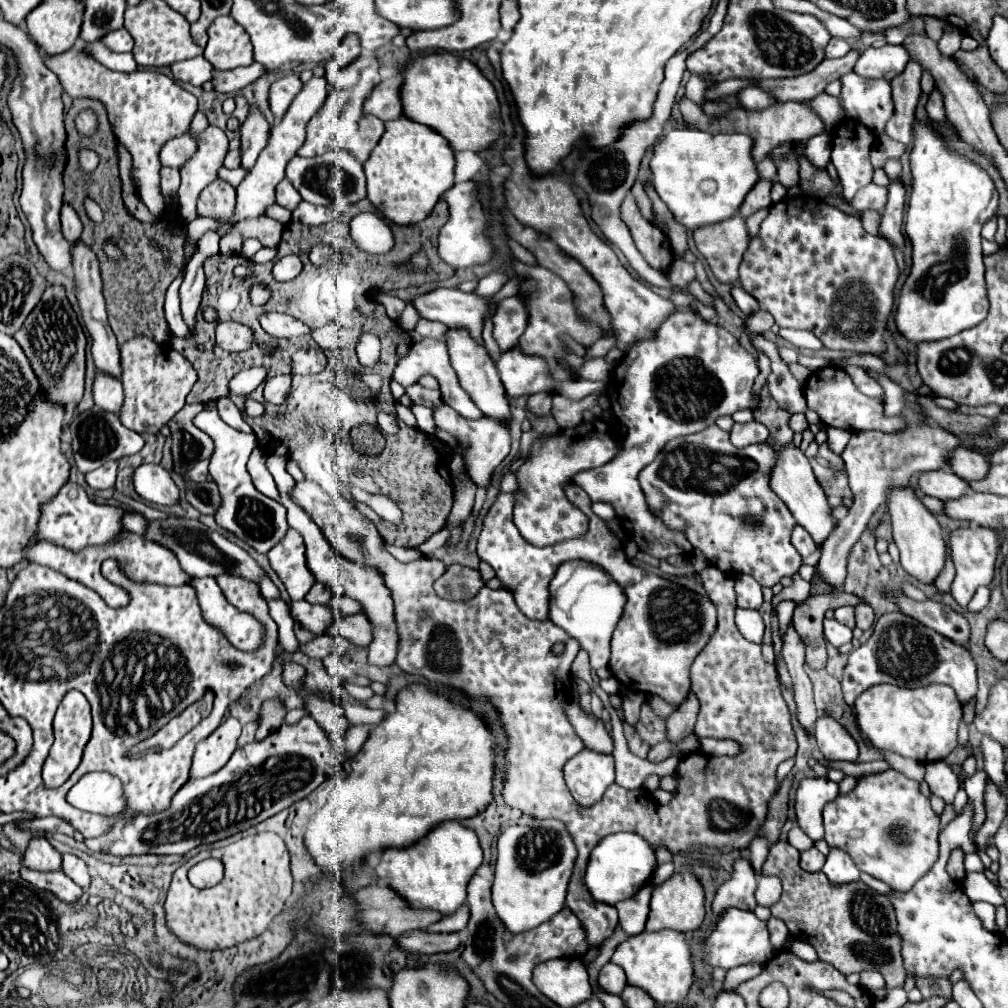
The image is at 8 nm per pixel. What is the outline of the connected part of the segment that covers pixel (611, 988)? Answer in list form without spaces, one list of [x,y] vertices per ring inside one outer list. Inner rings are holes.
[[[608,962],[606,966],[602,966],[596,984],[600,986],[600,990],[604,990],[606,994],[614,994],[618,996],[624,988],[626,988],[626,976],[624,970],[612,962]]]

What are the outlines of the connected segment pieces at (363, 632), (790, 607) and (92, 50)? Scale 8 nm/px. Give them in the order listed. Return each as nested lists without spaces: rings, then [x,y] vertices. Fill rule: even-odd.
[[[364,614],[348,616],[348,620],[340,620],[340,624],[332,626],[334,636],[344,636],[358,646],[370,646],[372,642],[372,622]]]
[[[782,600],[782,602],[776,606],[778,618],[780,618],[780,632],[782,632],[782,634],[784,634],[788,622],[790,622],[790,618],[792,618],[792,612],[794,612],[796,606],[798,606],[798,602],[794,602],[794,600]]]
[[[100,41],[86,44],[84,50],[91,56],[94,56],[96,60],[100,60],[104,66],[112,68],[112,70],[118,70],[118,72],[134,72],[138,68],[138,64],[134,62],[132,53],[115,53],[103,47]]]

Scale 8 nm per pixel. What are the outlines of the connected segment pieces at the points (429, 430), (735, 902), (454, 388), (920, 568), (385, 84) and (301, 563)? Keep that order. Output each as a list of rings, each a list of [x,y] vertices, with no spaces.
[[[414,404],[412,406],[412,412],[418,420],[418,428],[426,434],[434,434],[436,432],[436,424],[434,424],[434,416],[432,416],[432,410],[430,408],[424,408],[424,406],[418,406]]]
[[[742,852],[742,856],[734,862],[734,870],[728,882],[724,882],[714,898],[712,910],[714,910],[714,918],[712,922],[718,920],[718,914],[724,912],[724,908],[744,908],[744,910],[754,910],[756,908],[756,892],[758,886],[758,872],[752,868],[746,852]]]
[[[436,340],[416,342],[416,344],[412,346],[412,352],[408,352],[408,356],[398,362],[398,366],[396,366],[396,370],[394,370],[393,379],[404,388],[408,388],[418,383],[418,380],[427,374],[434,376],[434,378],[440,382],[440,390],[442,390],[444,402],[446,402],[450,408],[454,408],[458,414],[462,414],[463,417],[468,419],[478,419],[483,415],[482,412],[474,406],[474,402],[470,400],[470,396],[462,390],[462,386],[458,384],[458,376],[456,376],[452,364],[450,364],[448,350],[446,350],[446,346],[442,346],[442,342],[436,342]]]
[[[912,486],[892,488],[892,492],[888,492],[886,496],[886,504],[892,518],[894,542],[900,550],[900,564],[908,574],[916,576],[920,582],[934,582],[946,560],[944,536],[936,516],[922,504]]]
[[[398,72],[390,80],[382,80],[368,100],[364,102],[364,114],[378,116],[380,120],[396,120],[402,116],[402,100],[400,99],[400,88],[402,88],[402,74]]]
[[[288,530],[288,536],[284,536],[284,540],[268,552],[268,560],[286,584],[290,598],[304,600],[316,578],[306,564],[306,548],[302,536],[296,530]]]

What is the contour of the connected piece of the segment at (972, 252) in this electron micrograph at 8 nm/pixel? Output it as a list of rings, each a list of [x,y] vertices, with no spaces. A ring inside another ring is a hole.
[[[916,120],[912,136],[912,192],[904,228],[912,242],[912,270],[900,292],[896,326],[910,342],[918,344],[974,328],[988,316],[980,230],[996,216],[998,190],[988,172],[954,152],[930,120]]]

